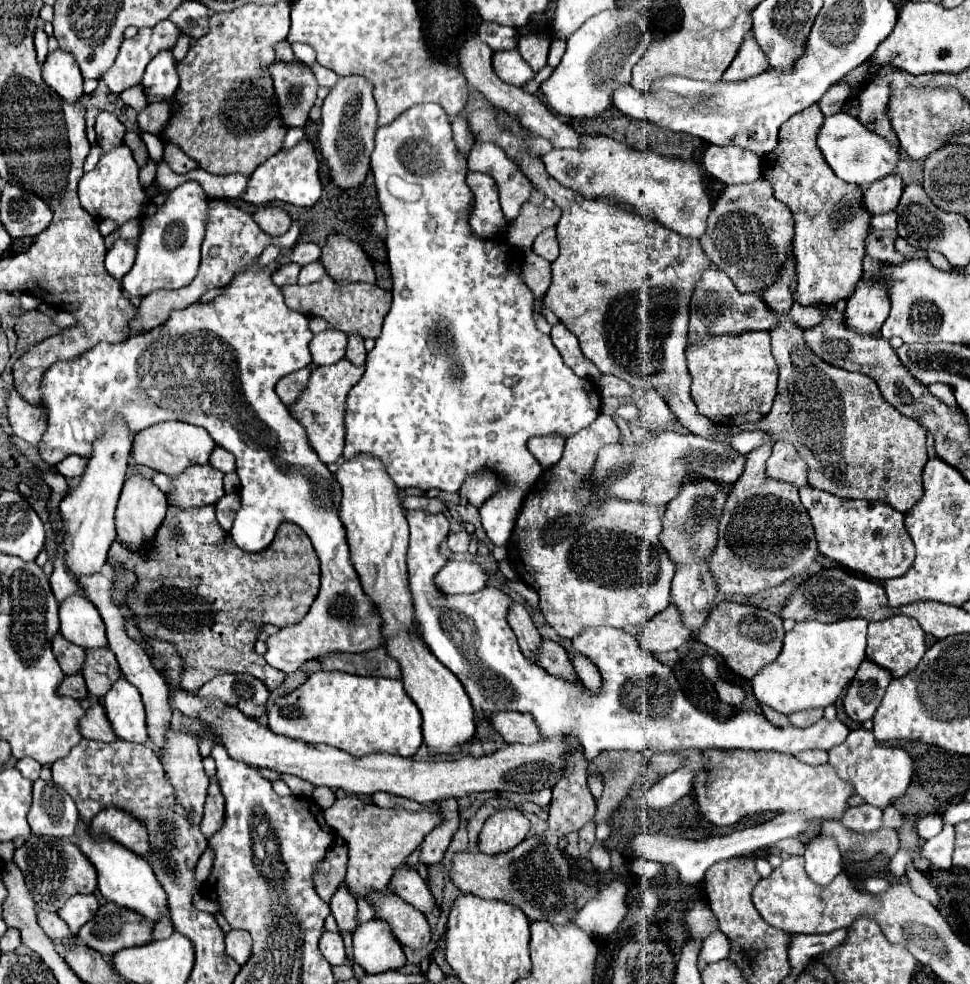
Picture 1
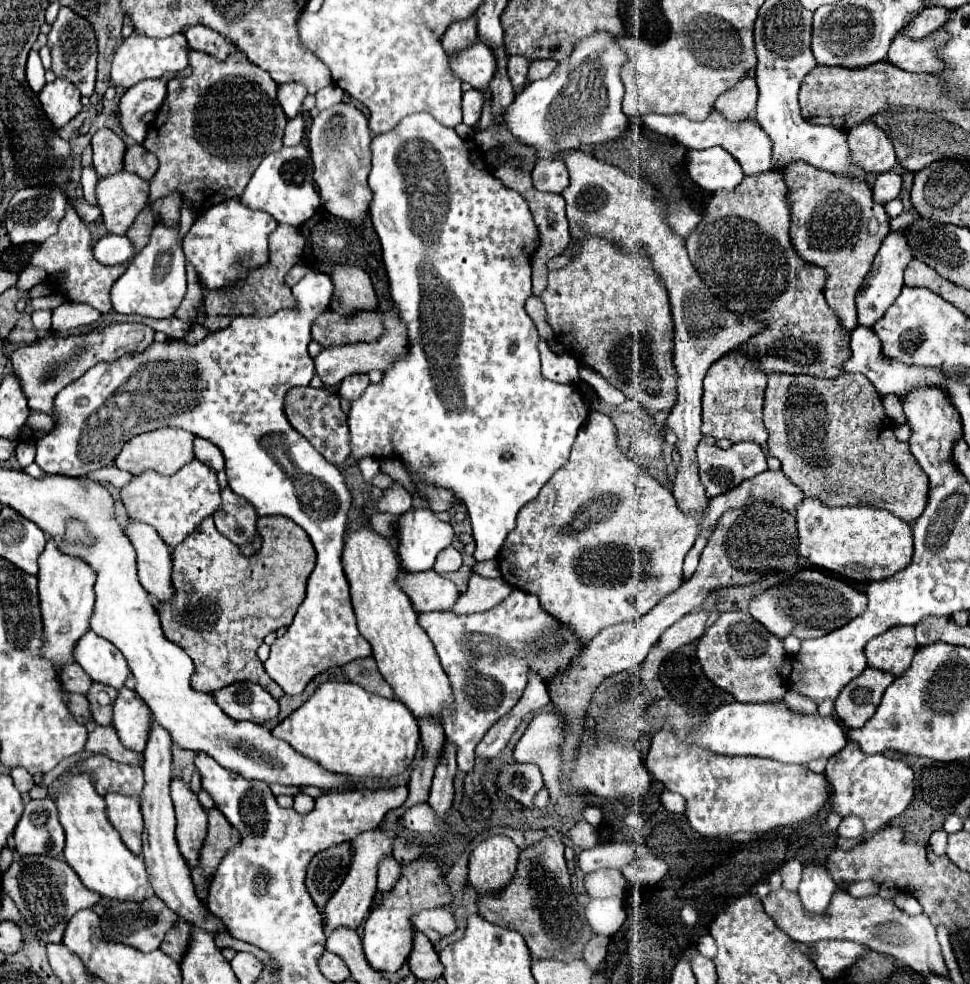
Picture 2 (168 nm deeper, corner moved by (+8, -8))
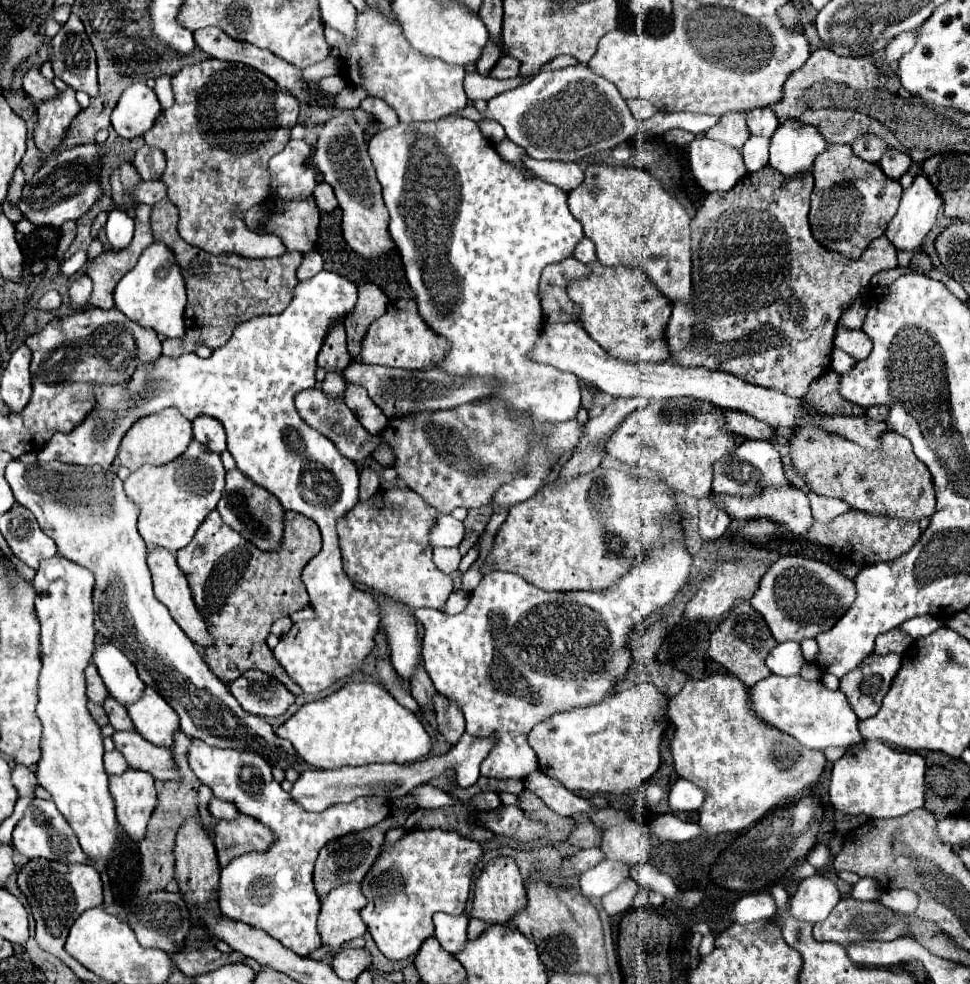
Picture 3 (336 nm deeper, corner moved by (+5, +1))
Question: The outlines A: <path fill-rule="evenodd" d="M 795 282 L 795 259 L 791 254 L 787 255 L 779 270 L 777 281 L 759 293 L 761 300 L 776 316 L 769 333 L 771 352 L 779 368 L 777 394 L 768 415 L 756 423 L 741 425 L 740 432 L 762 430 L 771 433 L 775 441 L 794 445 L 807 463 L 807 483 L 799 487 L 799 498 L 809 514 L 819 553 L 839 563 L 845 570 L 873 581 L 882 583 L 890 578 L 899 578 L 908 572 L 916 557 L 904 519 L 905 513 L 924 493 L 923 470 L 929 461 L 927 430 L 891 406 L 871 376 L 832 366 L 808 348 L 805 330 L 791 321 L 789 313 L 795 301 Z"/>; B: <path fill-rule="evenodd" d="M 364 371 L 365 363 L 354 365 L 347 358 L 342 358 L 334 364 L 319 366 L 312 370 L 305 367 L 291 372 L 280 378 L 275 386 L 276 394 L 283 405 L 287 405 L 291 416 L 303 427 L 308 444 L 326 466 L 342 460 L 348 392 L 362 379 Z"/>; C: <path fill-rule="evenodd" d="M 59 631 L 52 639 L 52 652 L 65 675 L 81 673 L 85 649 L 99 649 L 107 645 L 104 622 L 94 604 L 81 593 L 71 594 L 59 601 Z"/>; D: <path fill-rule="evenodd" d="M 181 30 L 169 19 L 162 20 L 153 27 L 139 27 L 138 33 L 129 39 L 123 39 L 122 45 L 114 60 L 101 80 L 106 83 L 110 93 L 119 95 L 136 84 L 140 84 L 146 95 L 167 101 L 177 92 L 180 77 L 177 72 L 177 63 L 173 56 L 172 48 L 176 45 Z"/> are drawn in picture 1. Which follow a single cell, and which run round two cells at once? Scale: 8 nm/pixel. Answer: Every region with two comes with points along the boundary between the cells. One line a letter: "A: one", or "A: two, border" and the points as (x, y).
A: two, border (806, 483), (842, 497), (884, 501), (904, 514)
B: two, border (311, 370), (307, 382), (300, 390), (296, 399), (286, 404)
C: two, border (59, 631), (67, 640), (84, 649)
D: two, border (171, 48), (161, 49), (149, 61), (144, 68), (141, 84)

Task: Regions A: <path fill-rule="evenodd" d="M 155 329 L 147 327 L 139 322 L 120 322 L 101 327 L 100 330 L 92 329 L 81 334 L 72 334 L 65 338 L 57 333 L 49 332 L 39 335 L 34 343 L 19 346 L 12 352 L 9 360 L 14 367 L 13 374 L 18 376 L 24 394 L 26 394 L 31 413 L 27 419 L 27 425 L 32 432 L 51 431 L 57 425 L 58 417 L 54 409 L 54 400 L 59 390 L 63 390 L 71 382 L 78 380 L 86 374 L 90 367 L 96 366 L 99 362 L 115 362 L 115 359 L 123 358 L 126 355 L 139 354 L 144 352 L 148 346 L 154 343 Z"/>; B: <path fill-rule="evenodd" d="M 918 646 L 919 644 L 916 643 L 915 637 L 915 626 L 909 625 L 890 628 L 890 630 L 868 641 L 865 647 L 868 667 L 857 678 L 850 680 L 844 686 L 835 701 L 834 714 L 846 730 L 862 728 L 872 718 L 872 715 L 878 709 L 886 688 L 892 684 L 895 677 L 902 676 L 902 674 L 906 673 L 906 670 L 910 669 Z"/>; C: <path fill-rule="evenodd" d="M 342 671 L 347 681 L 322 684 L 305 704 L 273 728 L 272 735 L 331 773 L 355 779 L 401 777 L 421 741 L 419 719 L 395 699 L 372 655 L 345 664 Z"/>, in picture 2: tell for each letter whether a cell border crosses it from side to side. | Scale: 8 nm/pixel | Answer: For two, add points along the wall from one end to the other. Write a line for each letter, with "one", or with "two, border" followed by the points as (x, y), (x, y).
A: two, border (31, 411), (42, 411), (49, 415), (55, 424)
B: two, border (868, 667), (883, 669), (895, 676)
C: two, border (347, 681), (357, 683), (372, 693), (394, 699)

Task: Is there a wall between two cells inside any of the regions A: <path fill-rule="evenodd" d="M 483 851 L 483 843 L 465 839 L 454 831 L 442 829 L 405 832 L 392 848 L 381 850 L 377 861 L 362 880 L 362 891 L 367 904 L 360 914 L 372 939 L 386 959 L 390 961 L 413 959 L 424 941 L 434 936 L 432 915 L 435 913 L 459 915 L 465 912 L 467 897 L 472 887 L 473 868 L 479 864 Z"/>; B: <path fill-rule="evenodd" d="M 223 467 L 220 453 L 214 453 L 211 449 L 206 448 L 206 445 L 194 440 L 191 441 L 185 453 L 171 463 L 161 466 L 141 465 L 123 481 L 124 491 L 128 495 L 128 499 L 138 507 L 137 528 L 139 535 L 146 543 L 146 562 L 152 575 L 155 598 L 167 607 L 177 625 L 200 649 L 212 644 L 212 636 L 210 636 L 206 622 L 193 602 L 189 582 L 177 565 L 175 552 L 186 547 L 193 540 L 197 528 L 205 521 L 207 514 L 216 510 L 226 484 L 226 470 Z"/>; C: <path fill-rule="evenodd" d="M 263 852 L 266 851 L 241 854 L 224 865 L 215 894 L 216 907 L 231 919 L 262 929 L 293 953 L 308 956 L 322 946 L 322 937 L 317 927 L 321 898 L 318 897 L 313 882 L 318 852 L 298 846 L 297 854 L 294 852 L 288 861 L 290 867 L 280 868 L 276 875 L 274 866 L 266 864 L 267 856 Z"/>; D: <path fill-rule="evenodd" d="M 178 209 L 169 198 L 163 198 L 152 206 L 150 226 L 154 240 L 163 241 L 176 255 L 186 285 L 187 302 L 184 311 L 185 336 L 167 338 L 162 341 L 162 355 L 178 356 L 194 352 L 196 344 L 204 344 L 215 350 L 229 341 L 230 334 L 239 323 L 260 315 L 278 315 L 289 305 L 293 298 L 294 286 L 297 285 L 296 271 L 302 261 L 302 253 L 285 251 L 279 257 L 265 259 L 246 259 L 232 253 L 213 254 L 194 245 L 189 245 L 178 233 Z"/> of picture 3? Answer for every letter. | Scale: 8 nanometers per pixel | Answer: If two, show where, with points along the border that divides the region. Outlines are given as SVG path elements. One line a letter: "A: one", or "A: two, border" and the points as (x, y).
A: one
B: two, border (147, 549), (150, 546), (158, 545), (168, 548), (174, 553)
C: one
D: one

